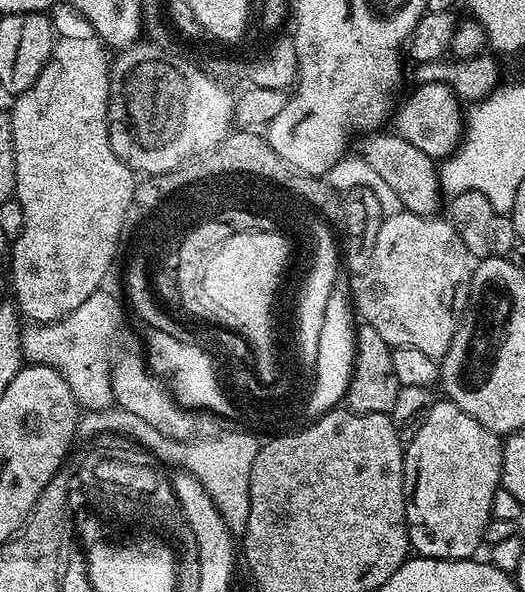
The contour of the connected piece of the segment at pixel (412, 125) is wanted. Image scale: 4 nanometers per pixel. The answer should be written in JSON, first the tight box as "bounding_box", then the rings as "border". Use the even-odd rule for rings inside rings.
{"bounding_box":[395,83,466,161],"border":[[[422,83],[415,89],[417,91],[401,107],[399,104],[395,108],[395,134],[410,141],[414,149],[422,149],[422,153],[426,153],[431,159],[443,161],[459,148],[460,141],[464,137],[466,115],[462,107],[460,111],[461,100],[445,83]]]}

